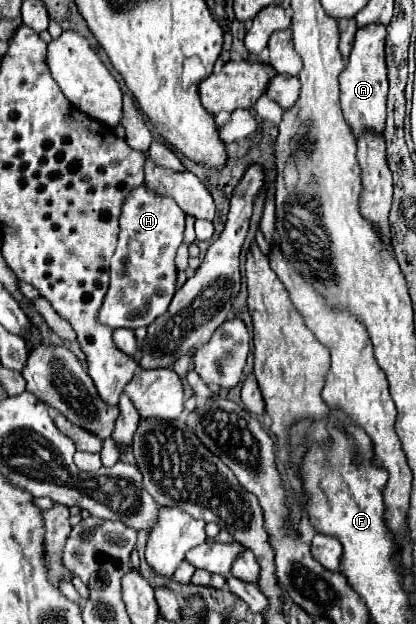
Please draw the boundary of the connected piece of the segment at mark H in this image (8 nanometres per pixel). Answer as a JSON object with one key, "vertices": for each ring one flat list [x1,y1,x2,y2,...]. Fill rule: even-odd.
{"vertices":[[144,184,124,198,118,246,110,260,110,288,98,314,102,324,110,328,136,330,140,326,150,326,168,310,176,292,174,258,184,240,184,222,186,214,176,200,156,194]]}

